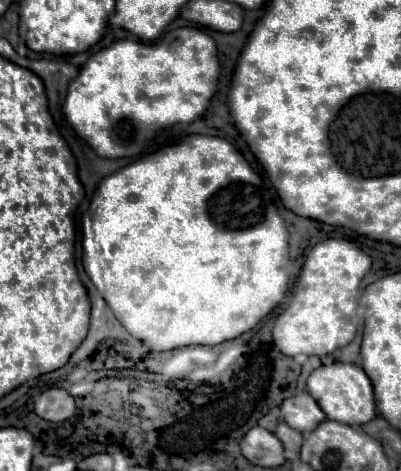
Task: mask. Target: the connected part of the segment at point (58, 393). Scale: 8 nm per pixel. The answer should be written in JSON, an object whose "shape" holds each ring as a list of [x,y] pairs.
{"shape":[[[48,389],[36,397],[34,413],[46,421],[64,421],[74,413],[74,399],[64,389]]]}

